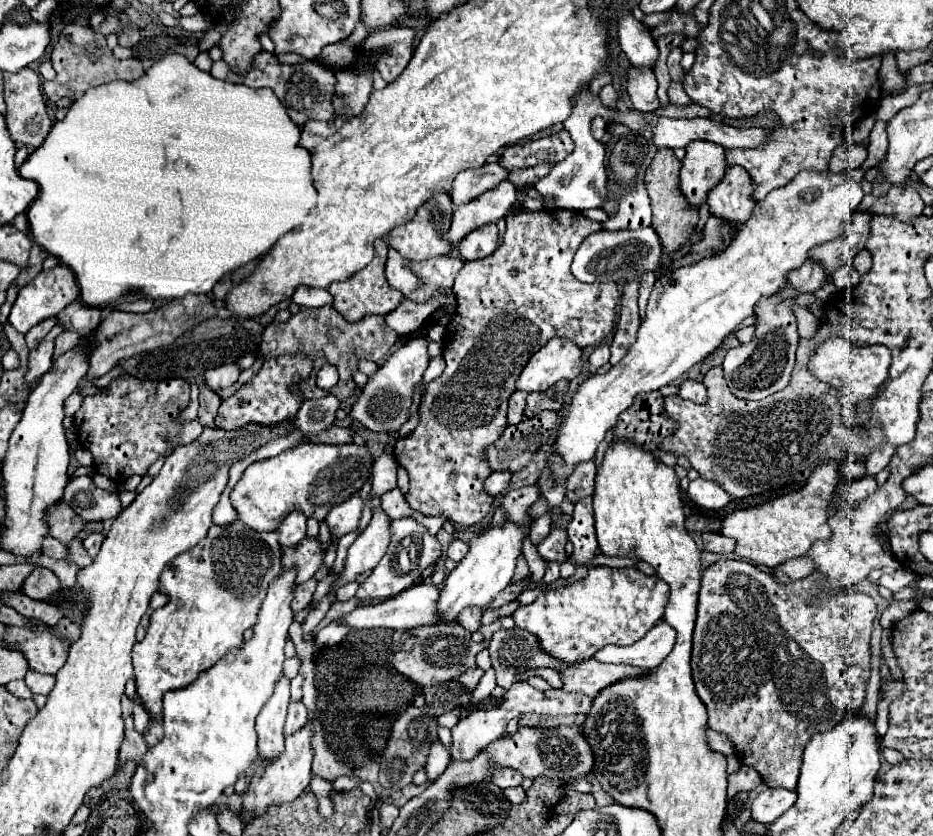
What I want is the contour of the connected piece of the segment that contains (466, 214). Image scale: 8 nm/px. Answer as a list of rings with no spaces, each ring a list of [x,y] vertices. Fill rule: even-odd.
[[[502,181],[492,191],[486,191],[482,193],[482,197],[476,197],[474,201],[456,209],[452,217],[452,227],[446,233],[446,237],[450,237],[450,241],[454,241],[456,247],[466,233],[474,231],[484,223],[496,223],[502,217],[506,217],[508,211],[516,205],[516,201],[518,191],[508,181]]]

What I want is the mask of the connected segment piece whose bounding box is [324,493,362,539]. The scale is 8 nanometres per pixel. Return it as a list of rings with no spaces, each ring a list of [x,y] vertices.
[[[358,493],[354,497],[350,497],[350,501],[344,501],[342,505],[334,507],[328,517],[324,519],[324,523],[330,529],[332,539],[340,539],[342,535],[356,531],[358,521],[360,521],[360,513],[362,513],[362,499],[358,497]]]

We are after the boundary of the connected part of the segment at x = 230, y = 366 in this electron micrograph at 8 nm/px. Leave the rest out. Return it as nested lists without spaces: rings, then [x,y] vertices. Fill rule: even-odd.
[[[224,363],[206,373],[206,385],[210,389],[226,389],[240,377],[240,367],[236,363]]]

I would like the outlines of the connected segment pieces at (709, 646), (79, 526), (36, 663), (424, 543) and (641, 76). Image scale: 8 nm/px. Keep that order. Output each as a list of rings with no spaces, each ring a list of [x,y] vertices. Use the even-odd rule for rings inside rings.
[[[716,561],[702,573],[702,585],[700,585],[700,597],[698,597],[698,617],[696,617],[696,627],[694,627],[694,641],[692,641],[692,679],[696,685],[696,693],[700,701],[708,709],[708,727],[726,735],[734,749],[736,755],[742,759],[744,765],[756,769],[762,777],[762,783],[768,787],[784,787],[794,791],[794,785],[798,783],[798,773],[802,765],[802,753],[806,743],[810,741],[816,731],[828,731],[836,727],[848,713],[858,713],[862,703],[864,703],[864,689],[870,677],[870,633],[872,633],[872,621],[876,617],[876,603],[870,595],[858,593],[844,589],[844,593],[838,595],[828,595],[820,593],[818,597],[812,595],[812,585],[822,581],[818,575],[808,575],[802,581],[790,583],[790,585],[778,585],[770,573],[760,571],[756,565],[750,565],[746,561]]]
[[[64,501],[54,505],[54,509],[50,509],[48,523],[50,523],[50,535],[54,539],[62,541],[64,545],[68,545],[72,539],[76,539],[78,533],[84,529],[84,521]]]
[[[34,621],[30,627],[6,625],[2,643],[14,651],[22,651],[30,669],[38,673],[56,675],[56,671],[66,661],[68,641],[58,639],[52,627],[44,621]]]
[[[402,517],[392,521],[392,541],[390,541],[390,549],[386,551],[386,555],[380,559],[380,563],[374,567],[374,571],[370,573],[370,577],[360,583],[358,591],[356,591],[356,599],[364,601],[364,599],[378,599],[378,601],[386,601],[394,595],[398,595],[400,591],[412,587],[422,571],[430,565],[436,565],[442,557],[442,545],[438,543],[438,539],[434,535],[428,533],[428,529],[424,525],[420,525],[414,517]]]
[[[632,67],[628,71],[626,81],[626,93],[632,101],[632,107],[642,113],[652,113],[658,109],[658,97],[656,97],[656,77],[650,67]]]

